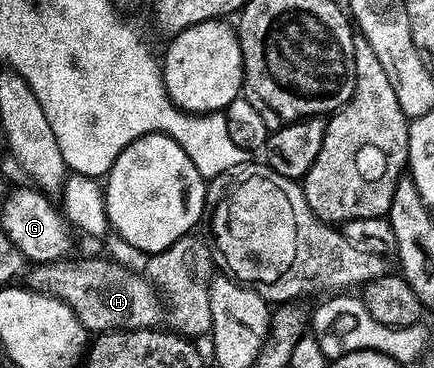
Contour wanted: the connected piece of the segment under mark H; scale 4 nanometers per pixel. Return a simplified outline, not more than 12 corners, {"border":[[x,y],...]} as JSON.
{"border":[[103,257],[34,265],[28,289],[90,332],[158,329],[144,273]]}

